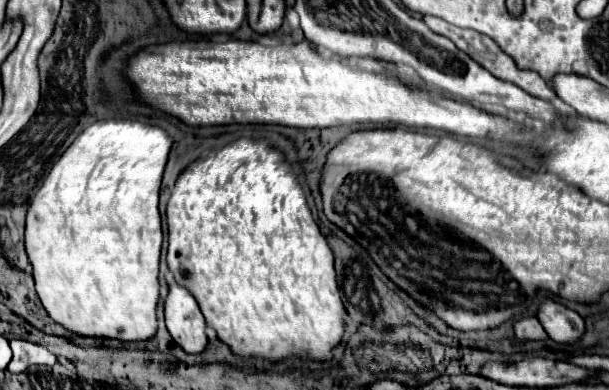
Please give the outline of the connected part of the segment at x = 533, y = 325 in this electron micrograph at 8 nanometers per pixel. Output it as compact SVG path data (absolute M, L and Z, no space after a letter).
M535 317L519 319L515 321L515 337L519 341L545 341L547 333L543 331L543 325Z

